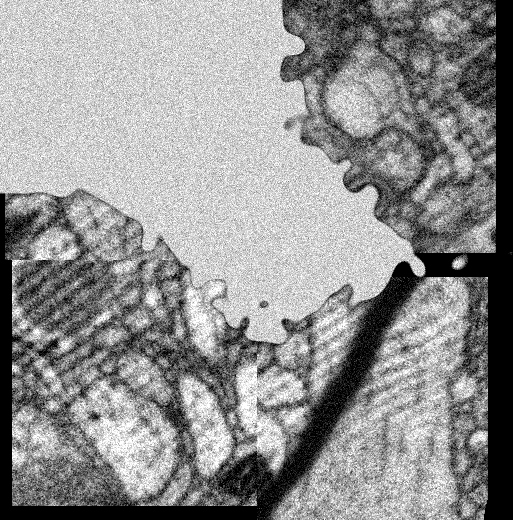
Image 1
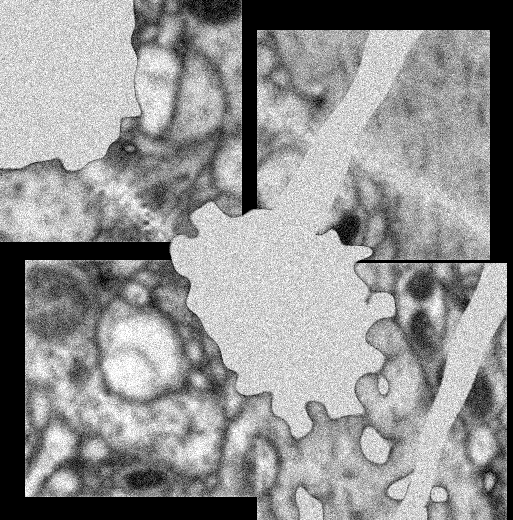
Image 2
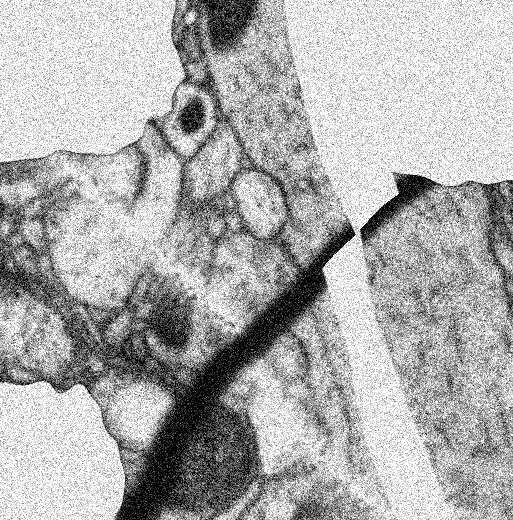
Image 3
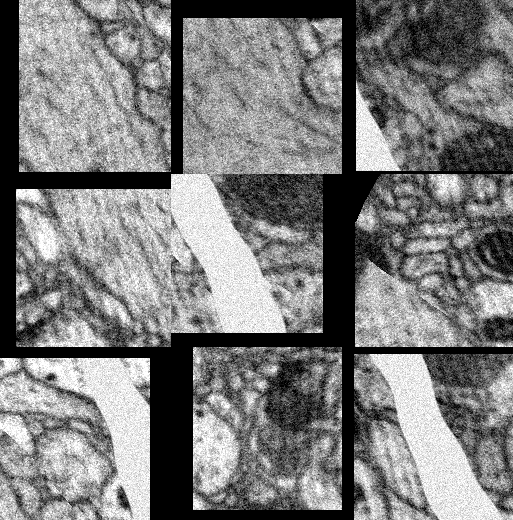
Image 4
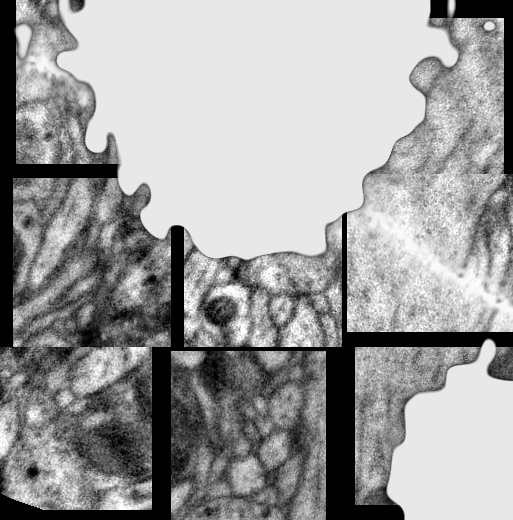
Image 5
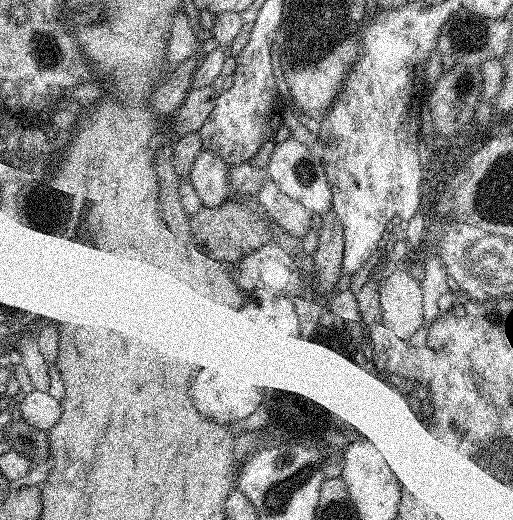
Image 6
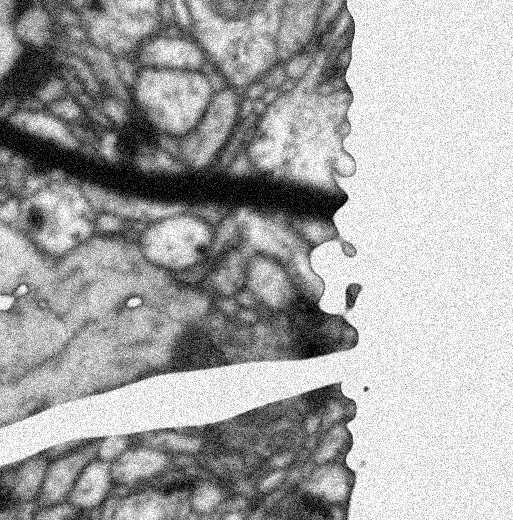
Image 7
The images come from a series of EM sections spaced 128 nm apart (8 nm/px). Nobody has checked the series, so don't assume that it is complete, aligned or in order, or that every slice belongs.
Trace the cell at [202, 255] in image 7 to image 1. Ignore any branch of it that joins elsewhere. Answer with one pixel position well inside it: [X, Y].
[54, 253]

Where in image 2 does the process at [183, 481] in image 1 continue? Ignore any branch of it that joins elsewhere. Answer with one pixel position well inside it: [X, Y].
[123, 268]

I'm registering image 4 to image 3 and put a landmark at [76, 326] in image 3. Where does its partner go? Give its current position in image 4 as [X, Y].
[256, 460]

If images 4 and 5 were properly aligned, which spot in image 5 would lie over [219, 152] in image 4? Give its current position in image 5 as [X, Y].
[426, 208]

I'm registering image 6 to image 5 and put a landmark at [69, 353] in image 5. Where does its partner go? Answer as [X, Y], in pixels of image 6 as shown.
[388, 84]

